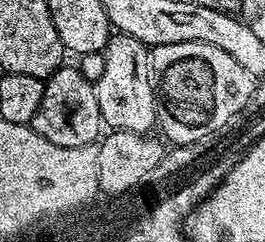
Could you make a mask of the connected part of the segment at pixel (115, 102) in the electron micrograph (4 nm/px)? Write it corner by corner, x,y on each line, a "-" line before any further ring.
116,32
109,38
108,46
102,53
106,60
106,68
102,71
102,76
98,76
94,85
104,126
112,130
148,134
151,126
155,127
158,122
158,103
156,88
152,84
152,60
149,47
145,46
142,40
134,40
134,36

